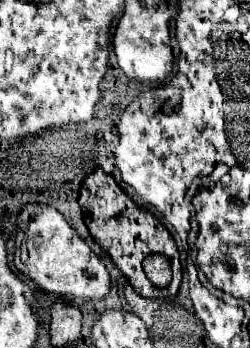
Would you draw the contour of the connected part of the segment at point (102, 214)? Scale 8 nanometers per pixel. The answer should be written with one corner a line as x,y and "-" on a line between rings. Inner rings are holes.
97,168
93,174
89,174
83,182
81,194
79,194
79,204
85,216
85,224
93,236
93,240
113,258
115,266
123,272
123,276
129,280
129,284
135,288
135,292
143,298
161,298
161,296
175,296
179,292
181,286
181,262
179,262
179,250
175,246
173,236
169,234
169,230
147,210
139,208
113,180
111,174
103,172
101,168
-
149,254
165,254
167,258
173,258
173,282
169,284
169,288
159,290
155,286
151,286
151,282
147,280
145,272
143,272
143,260

